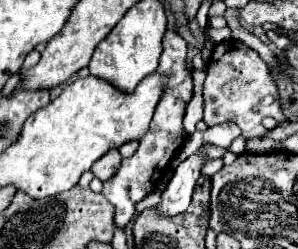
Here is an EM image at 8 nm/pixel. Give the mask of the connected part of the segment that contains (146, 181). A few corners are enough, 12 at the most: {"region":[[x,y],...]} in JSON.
{"region":[[166,29],[158,73],[168,81],[138,151],[104,181],[124,229],[186,139],[194,95],[186,41]]}

